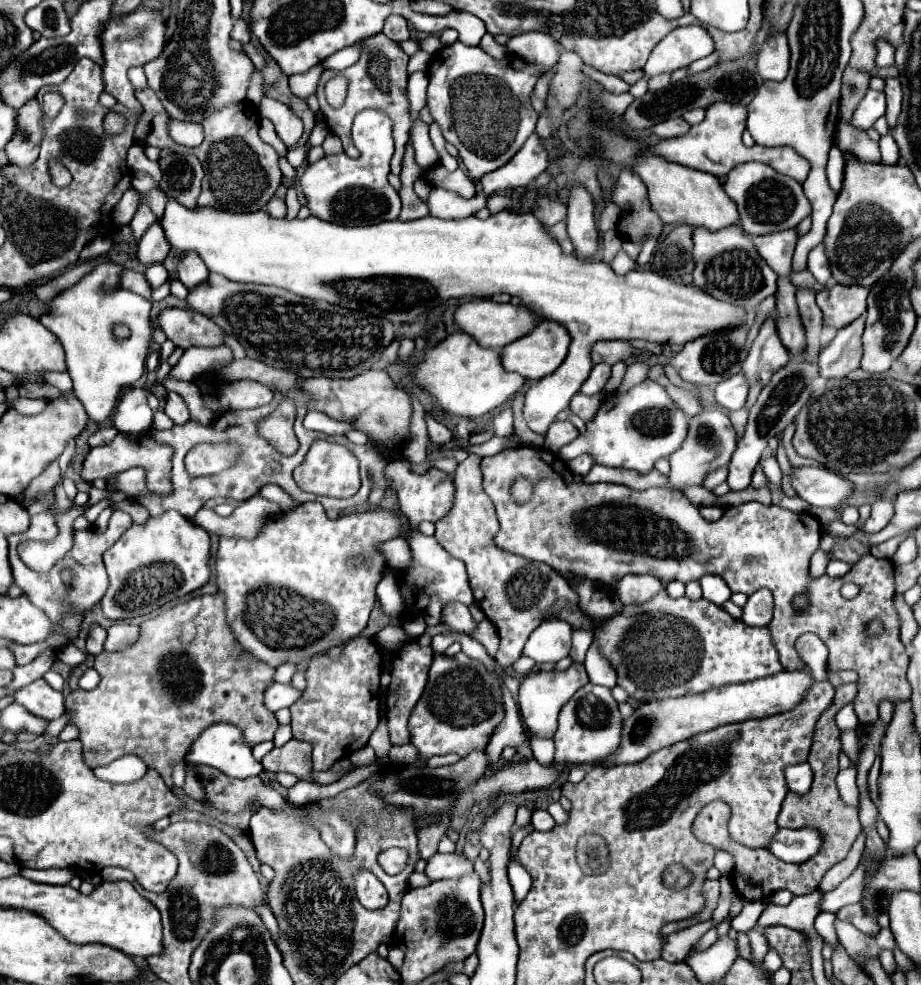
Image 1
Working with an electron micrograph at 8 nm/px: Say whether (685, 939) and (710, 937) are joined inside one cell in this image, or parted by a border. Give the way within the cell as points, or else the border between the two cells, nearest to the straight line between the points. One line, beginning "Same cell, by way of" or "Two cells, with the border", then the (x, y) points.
Two cells, with the border (691, 953), (691, 949), (701, 939), (701, 937), (707, 931), (710, 931), (715, 926)

